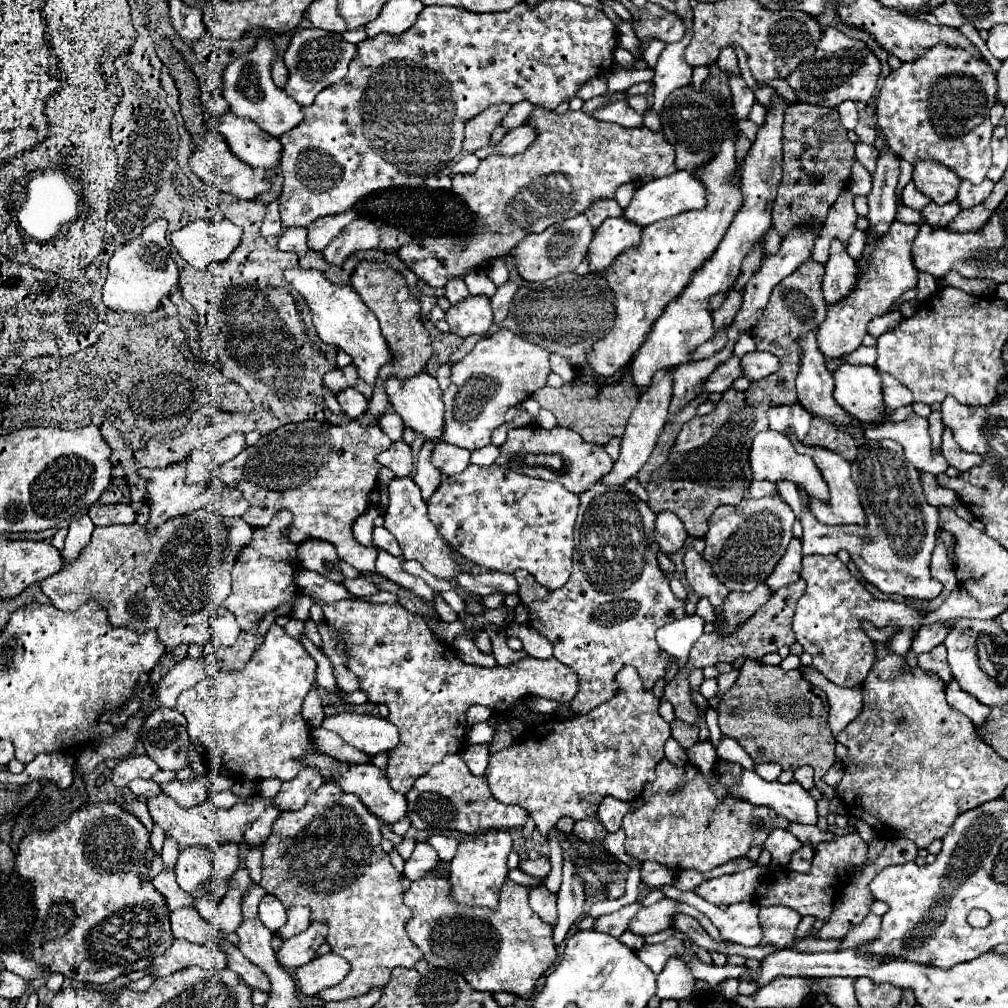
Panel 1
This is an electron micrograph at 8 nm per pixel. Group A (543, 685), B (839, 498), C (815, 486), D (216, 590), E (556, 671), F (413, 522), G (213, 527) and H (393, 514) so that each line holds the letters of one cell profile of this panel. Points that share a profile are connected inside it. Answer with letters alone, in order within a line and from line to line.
A E
B
C
D G
F H

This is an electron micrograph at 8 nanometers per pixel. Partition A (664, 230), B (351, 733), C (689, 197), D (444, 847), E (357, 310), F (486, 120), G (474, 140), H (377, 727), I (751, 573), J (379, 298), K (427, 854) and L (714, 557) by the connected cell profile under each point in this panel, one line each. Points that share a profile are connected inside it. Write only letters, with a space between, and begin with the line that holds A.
A
B H
C
D
E
F G
I L
J
K

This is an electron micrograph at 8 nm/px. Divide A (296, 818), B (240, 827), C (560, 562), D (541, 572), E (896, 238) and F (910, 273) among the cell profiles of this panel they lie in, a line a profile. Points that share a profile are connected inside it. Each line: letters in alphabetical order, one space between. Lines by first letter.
A
B
C D
E F

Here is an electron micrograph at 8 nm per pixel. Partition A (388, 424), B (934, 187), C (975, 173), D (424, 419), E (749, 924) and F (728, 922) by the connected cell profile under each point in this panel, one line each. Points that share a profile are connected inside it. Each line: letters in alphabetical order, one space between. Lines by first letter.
A
B
C
D
E F

